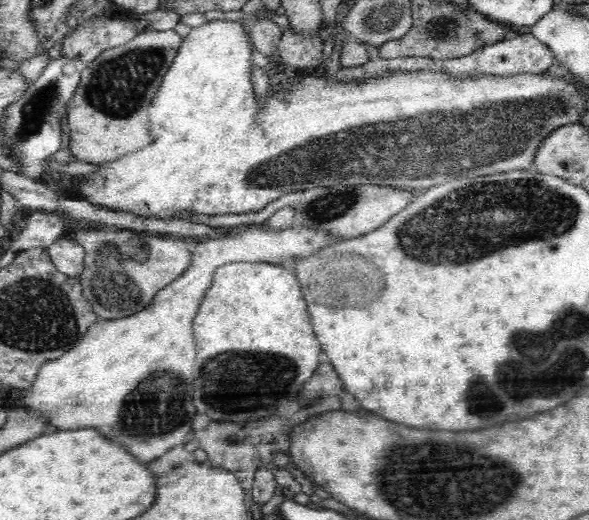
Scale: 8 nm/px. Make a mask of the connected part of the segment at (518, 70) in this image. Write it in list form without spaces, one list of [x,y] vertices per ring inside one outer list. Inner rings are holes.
[[[532,33],[512,34],[490,46],[480,48],[472,54],[445,60],[441,71],[451,74],[454,78],[472,78],[472,76],[484,74],[484,72],[489,76],[512,76],[512,74],[524,74],[524,72],[545,72],[554,62],[554,53]]]

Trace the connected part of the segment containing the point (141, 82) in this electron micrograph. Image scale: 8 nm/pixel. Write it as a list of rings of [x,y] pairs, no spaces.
[[[174,29],[146,30],[126,44],[101,52],[82,71],[80,84],[67,106],[69,150],[73,160],[108,164],[128,152],[138,152],[152,142],[148,108],[182,41]]]

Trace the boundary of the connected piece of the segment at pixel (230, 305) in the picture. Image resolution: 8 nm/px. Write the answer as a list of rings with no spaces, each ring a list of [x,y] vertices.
[[[236,262],[222,266],[214,276],[214,284],[208,288],[208,294],[204,294],[200,312],[194,318],[198,358],[194,366],[193,403],[198,413],[207,414],[214,421],[250,422],[258,400],[284,402],[298,396],[300,386],[316,374],[322,348],[312,330],[300,280],[292,265]]]

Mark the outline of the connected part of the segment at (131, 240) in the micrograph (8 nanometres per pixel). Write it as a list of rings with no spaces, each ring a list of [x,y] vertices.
[[[109,227],[102,230],[80,230],[76,242],[85,250],[85,268],[79,276],[83,295],[92,305],[99,320],[121,319],[140,312],[154,295],[188,270],[191,264],[191,245],[188,239],[157,236],[143,231]]]

